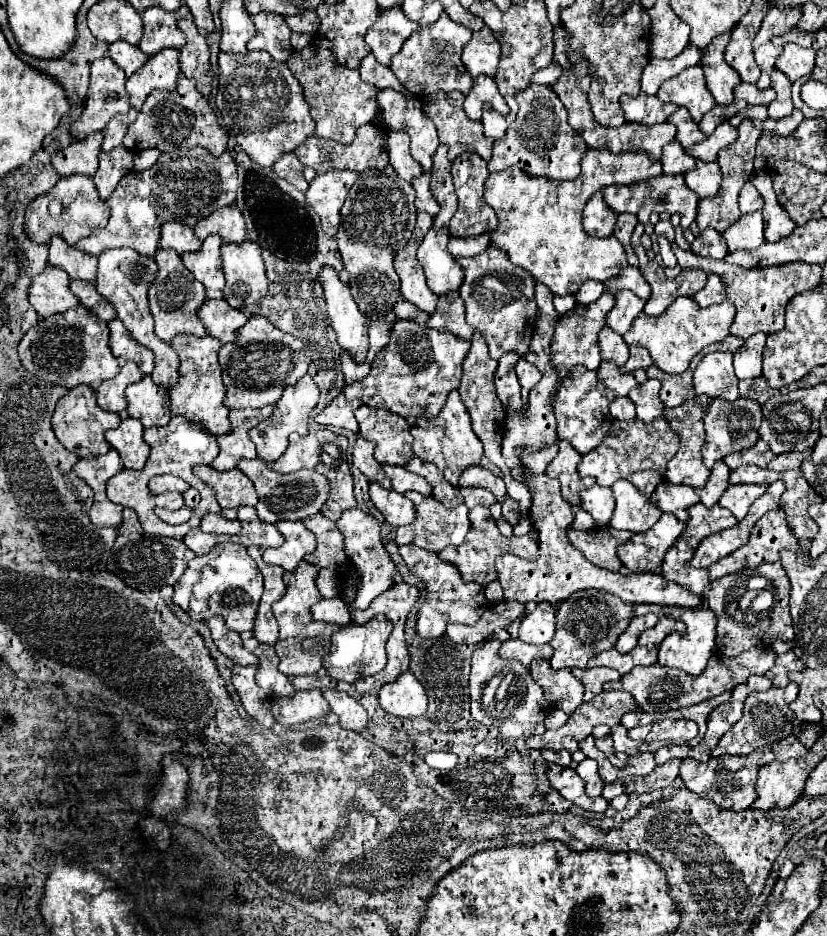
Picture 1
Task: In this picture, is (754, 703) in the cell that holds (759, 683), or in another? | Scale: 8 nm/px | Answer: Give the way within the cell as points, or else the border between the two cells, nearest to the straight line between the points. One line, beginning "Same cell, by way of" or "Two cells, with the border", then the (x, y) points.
Two cells, with the border (712, 757), (711, 752), (717, 747), (719, 740), (743, 716), (745, 698), (753, 692), (764, 692), (773, 686)

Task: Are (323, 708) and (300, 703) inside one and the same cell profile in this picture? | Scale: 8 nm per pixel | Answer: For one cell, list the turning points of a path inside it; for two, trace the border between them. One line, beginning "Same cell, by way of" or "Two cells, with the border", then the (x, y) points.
Same cell, by way of (311, 708)

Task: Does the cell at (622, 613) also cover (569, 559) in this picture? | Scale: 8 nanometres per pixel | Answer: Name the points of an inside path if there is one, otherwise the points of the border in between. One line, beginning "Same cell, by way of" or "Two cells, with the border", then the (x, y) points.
Two cells, with the border (555, 606), (565, 601), (565, 598), (568, 598), (571, 594), (586, 589), (597, 589), (614, 594), (622, 598), (623, 602), (633, 605)

